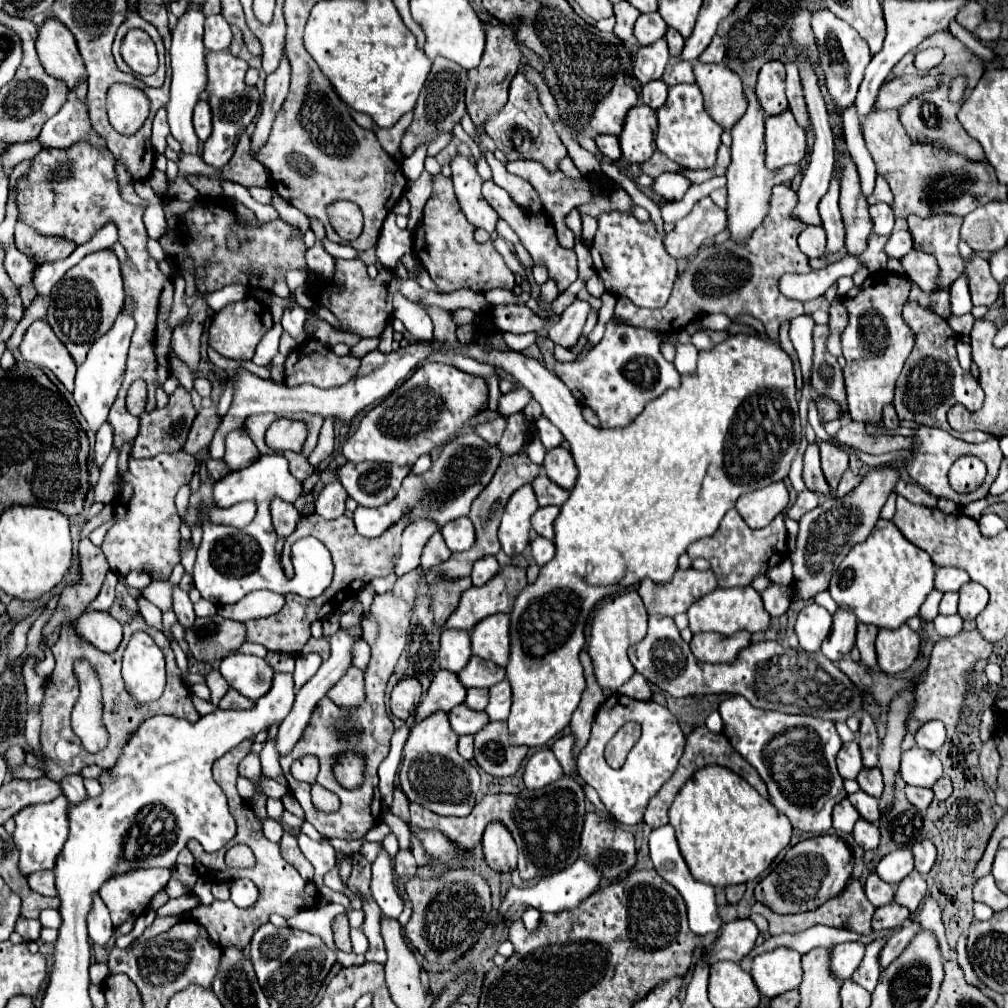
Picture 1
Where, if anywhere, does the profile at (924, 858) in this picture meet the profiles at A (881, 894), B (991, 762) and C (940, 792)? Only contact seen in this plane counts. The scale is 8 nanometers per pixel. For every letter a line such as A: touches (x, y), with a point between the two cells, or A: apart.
A: apart
B: apart
C: apart

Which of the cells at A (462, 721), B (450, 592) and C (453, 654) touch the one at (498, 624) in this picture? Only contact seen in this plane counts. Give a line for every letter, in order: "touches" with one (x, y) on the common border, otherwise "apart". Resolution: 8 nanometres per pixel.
A: apart
B: apart
C: touches (470, 644)

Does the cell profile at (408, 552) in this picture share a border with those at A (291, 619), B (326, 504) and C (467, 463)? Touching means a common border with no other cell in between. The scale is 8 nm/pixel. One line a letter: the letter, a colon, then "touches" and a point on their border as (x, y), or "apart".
A: touches (399, 547)
B: apart
C: touches (427, 520)

